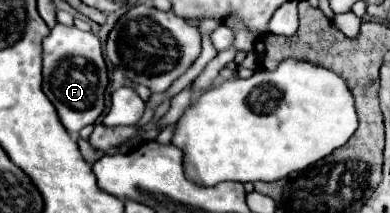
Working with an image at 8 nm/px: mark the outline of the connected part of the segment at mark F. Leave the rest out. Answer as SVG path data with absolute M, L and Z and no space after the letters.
M57 24L49 36L43 38L43 92L55 106L59 120L69 134L77 134L83 126L95 124L101 116L107 82L101 42L93 32Z

